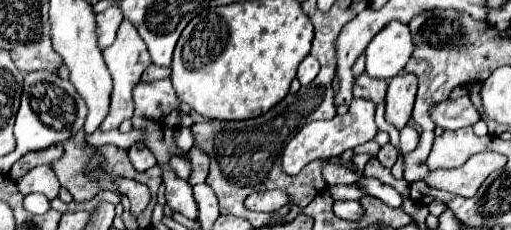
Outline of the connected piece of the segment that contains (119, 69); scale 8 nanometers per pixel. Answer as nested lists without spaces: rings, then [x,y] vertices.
[[[129,20],[121,22],[121,26],[117,30],[117,40],[109,48],[103,50],[103,58],[105,58],[105,64],[107,64],[109,72],[111,72],[111,78],[113,78],[113,92],[111,92],[109,112],[107,112],[105,120],[101,122],[99,130],[109,132],[109,130],[117,130],[123,120],[133,116],[133,88],[139,84],[141,74],[151,64],[151,58],[149,58],[145,42],[137,34],[137,28]]]

